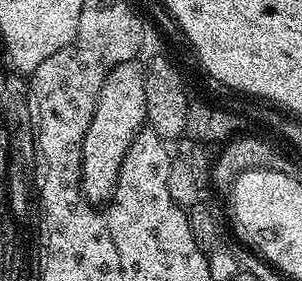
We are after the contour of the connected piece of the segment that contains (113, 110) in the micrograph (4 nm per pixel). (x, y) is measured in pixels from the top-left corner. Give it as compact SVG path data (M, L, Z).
M140 61L120 62L104 78L104 86L100 86L100 98L82 143L82 195L95 206L105 205L113 196L124 158L135 147L137 132L147 123L145 76Z

